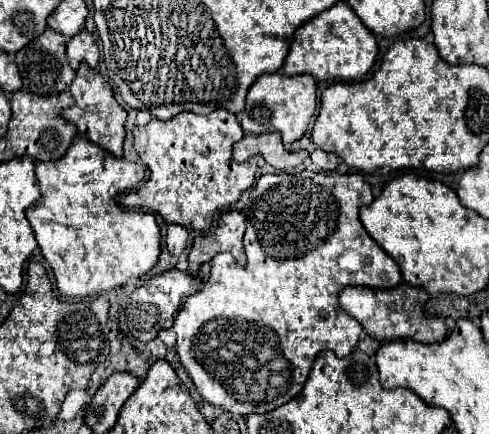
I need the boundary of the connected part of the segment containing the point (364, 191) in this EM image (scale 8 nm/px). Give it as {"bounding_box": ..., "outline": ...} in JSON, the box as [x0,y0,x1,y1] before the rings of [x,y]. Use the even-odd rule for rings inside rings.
{"bounding_box":[173,172,401,416],"outline":[[[301,172],[301,174],[265,174],[257,180],[255,188],[251,190],[251,202],[249,206],[245,208],[245,214],[247,214],[247,232],[245,232],[245,250],[247,250],[247,266],[245,268],[239,268],[237,262],[233,260],[233,256],[227,256],[227,254],[219,254],[213,258],[211,262],[211,278],[207,280],[205,288],[193,296],[189,296],[181,310],[177,312],[177,318],[175,318],[175,324],[173,324],[173,330],[177,332],[177,354],[181,358],[181,364],[185,366],[185,370],[189,372],[197,392],[211,404],[215,406],[223,406],[227,412],[231,414],[239,414],[239,416],[249,416],[249,414],[265,414],[265,412],[271,412],[283,404],[287,404],[289,400],[293,400],[301,390],[303,390],[303,384],[309,376],[309,370],[313,366],[313,360],[315,356],[321,352],[321,350],[333,350],[339,358],[345,358],[347,354],[351,354],[359,342],[359,336],[361,336],[361,324],[347,316],[341,306],[339,306],[339,292],[345,288],[345,286],[351,286],[351,284],[363,284],[363,286],[371,286],[371,288],[377,288],[377,290],[387,290],[387,288],[395,288],[397,284],[401,284],[401,270],[397,266],[397,262],[365,232],[361,220],[359,220],[359,208],[365,206],[365,204],[371,204],[373,202],[373,194],[371,194],[371,186],[369,182],[365,182],[365,178],[361,174],[345,174],[345,176],[339,176],[339,174],[315,174],[315,172]],[[345,250],[357,250],[361,256],[363,256],[363,268],[359,272],[343,272],[339,266],[337,266],[337,258],[345,252]]]}

